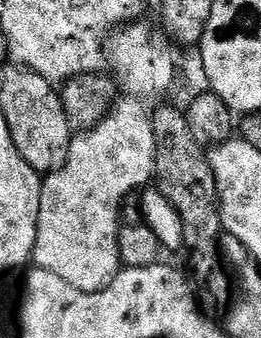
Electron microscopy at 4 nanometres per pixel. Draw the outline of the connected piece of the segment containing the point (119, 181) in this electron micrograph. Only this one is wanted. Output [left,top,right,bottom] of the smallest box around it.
[32,20,177,294]

